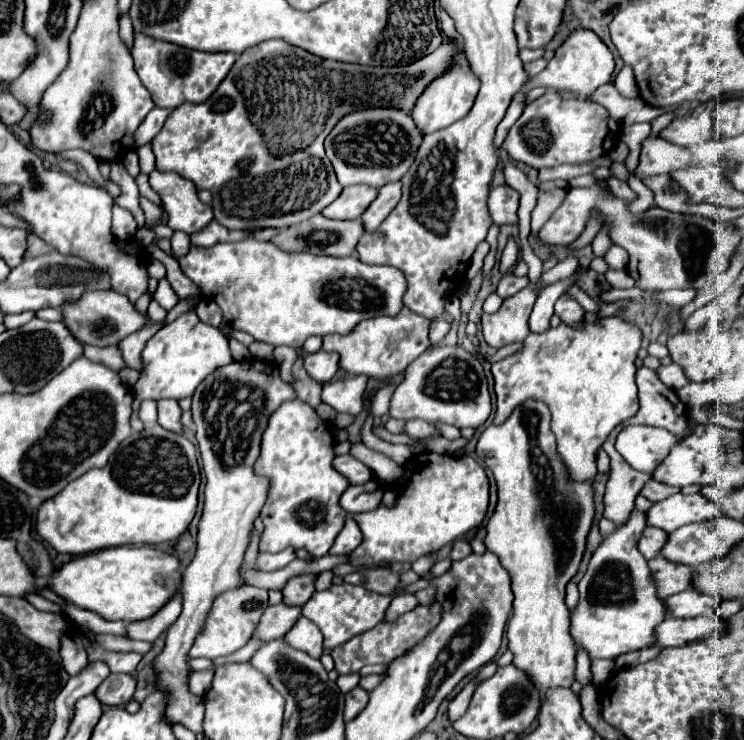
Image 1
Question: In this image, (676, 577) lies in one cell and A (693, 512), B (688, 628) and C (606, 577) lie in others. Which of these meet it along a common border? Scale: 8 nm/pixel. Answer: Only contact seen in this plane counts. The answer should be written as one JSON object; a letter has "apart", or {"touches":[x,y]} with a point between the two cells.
{"A":"apart","B":"apart","C":{"touches":[653,580]}}

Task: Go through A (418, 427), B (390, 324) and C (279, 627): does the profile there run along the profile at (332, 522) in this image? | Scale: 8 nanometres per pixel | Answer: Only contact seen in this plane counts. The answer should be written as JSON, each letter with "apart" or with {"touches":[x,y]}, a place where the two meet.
{"A":"apart","B":"apart","C":"apart"}

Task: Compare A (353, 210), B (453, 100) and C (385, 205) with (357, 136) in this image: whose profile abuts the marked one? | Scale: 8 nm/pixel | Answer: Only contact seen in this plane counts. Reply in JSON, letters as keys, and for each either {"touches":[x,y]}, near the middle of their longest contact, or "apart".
{"A":{"touches":[361,184]},"B":{"touches":[415,125]},"C":{"touches":[387,183]}}

